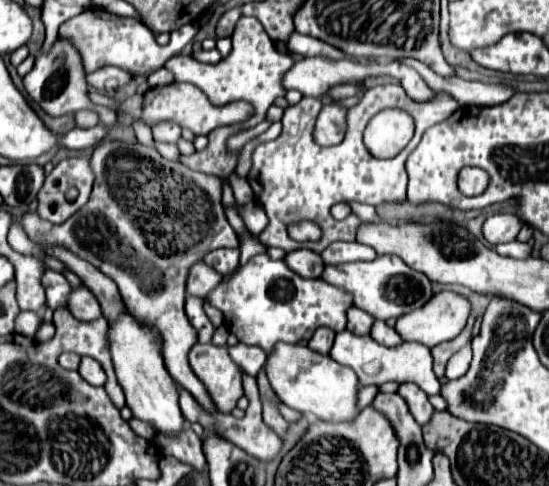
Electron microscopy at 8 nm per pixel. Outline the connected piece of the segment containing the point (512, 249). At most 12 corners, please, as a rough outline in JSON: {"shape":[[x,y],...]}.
{"shape":[[515,239],[497,245],[497,253],[527,259],[531,245]]}

